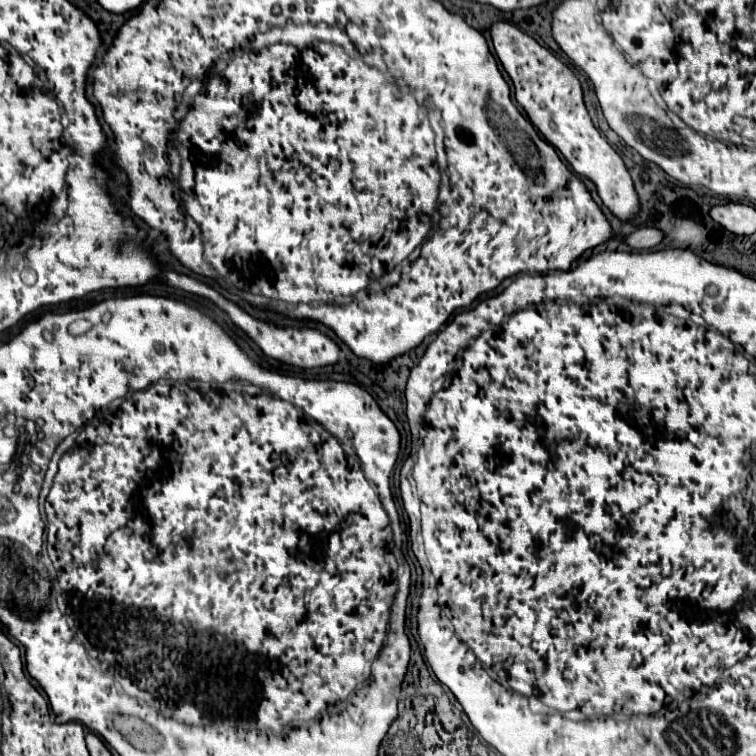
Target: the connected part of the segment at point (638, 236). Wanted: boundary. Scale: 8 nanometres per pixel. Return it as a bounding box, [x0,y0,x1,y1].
[626,228,664,250]

